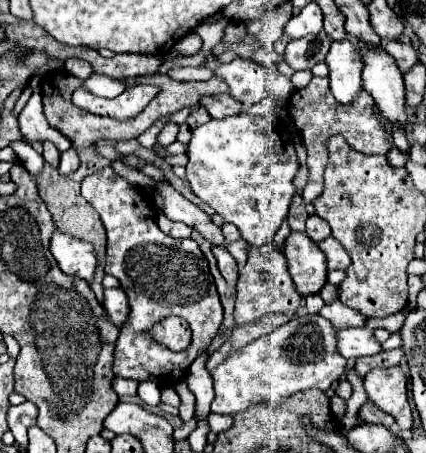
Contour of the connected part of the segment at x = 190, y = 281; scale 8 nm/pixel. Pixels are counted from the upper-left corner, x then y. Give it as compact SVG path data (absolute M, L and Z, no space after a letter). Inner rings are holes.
M104 167L104 169L96 171L94 175L86 177L82 181L82 197L98 211L98 215L106 227L106 233L108 233L104 271L108 275L114 275L120 281L122 289L128 295L128 301L130 301L130 315L128 315L126 323L122 325L122 333L118 337L116 351L114 351L114 375L124 377L124 379L134 379L134 381L146 381L146 379L154 377L156 383L162 387L178 383L180 379L186 377L192 361L210 345L210 341L214 339L214 335L218 333L220 323L222 323L222 303L216 293L216 285L212 283L212 275L210 275L206 257L202 255L196 241L174 239L174 237L162 233L160 227L156 225L156 209L152 205L150 195L146 195L136 185L130 185L126 179L116 175L116 171L112 167ZM168 315L178 315L178 317L186 319L192 329L192 343L188 349L184 349L180 353L172 353L166 347L156 345L152 339L148 339L144 335L156 321L160 321Z

